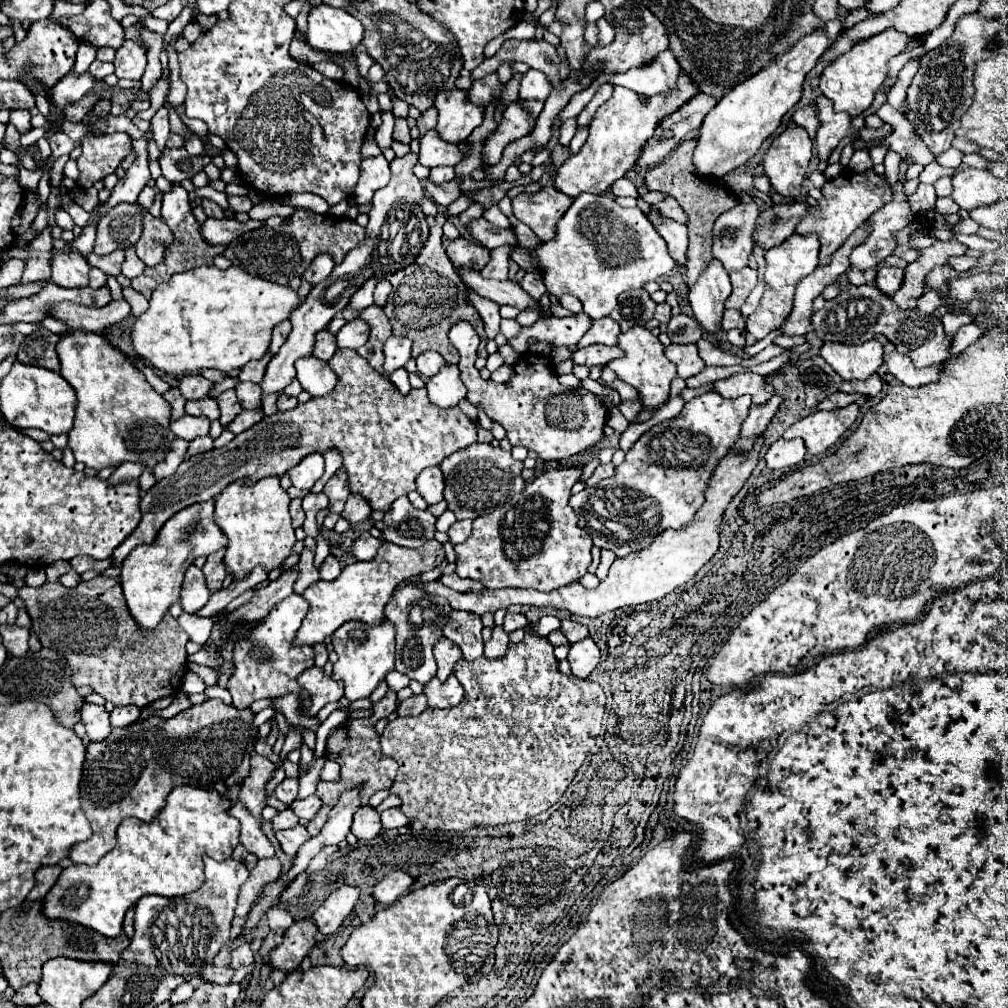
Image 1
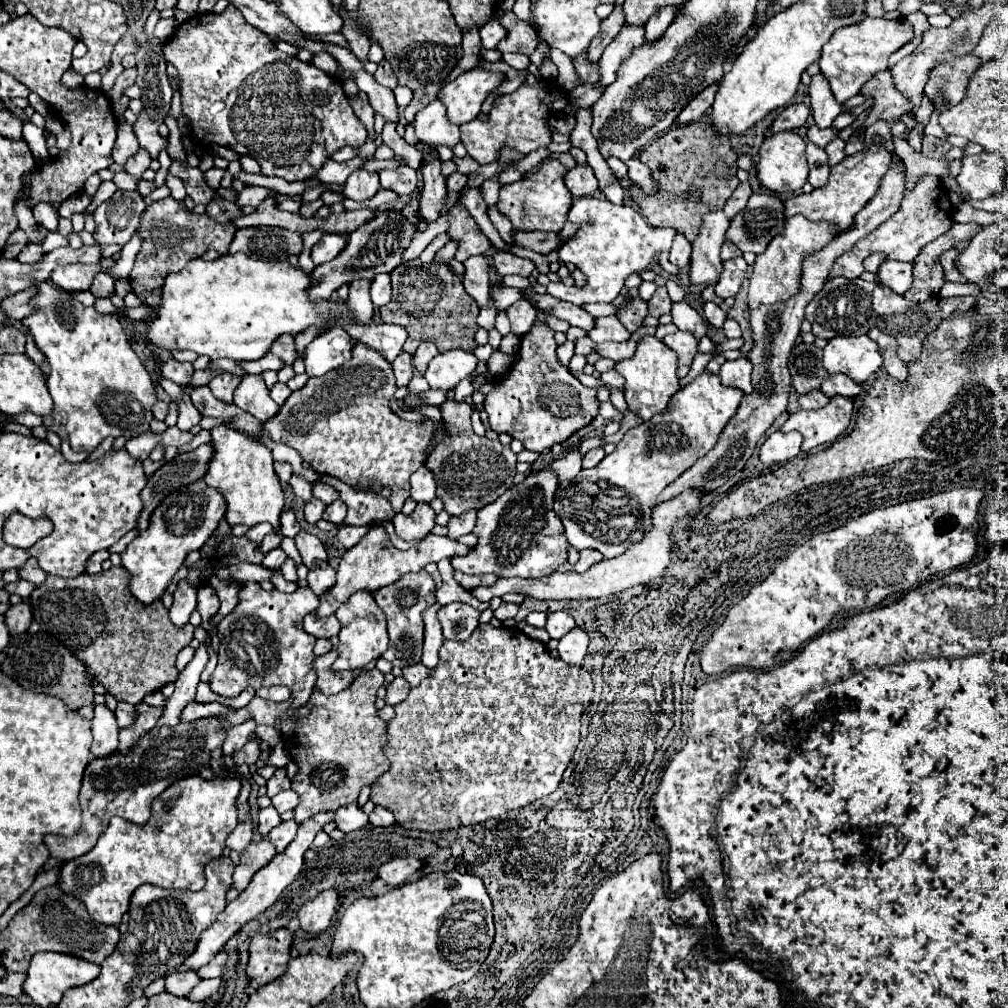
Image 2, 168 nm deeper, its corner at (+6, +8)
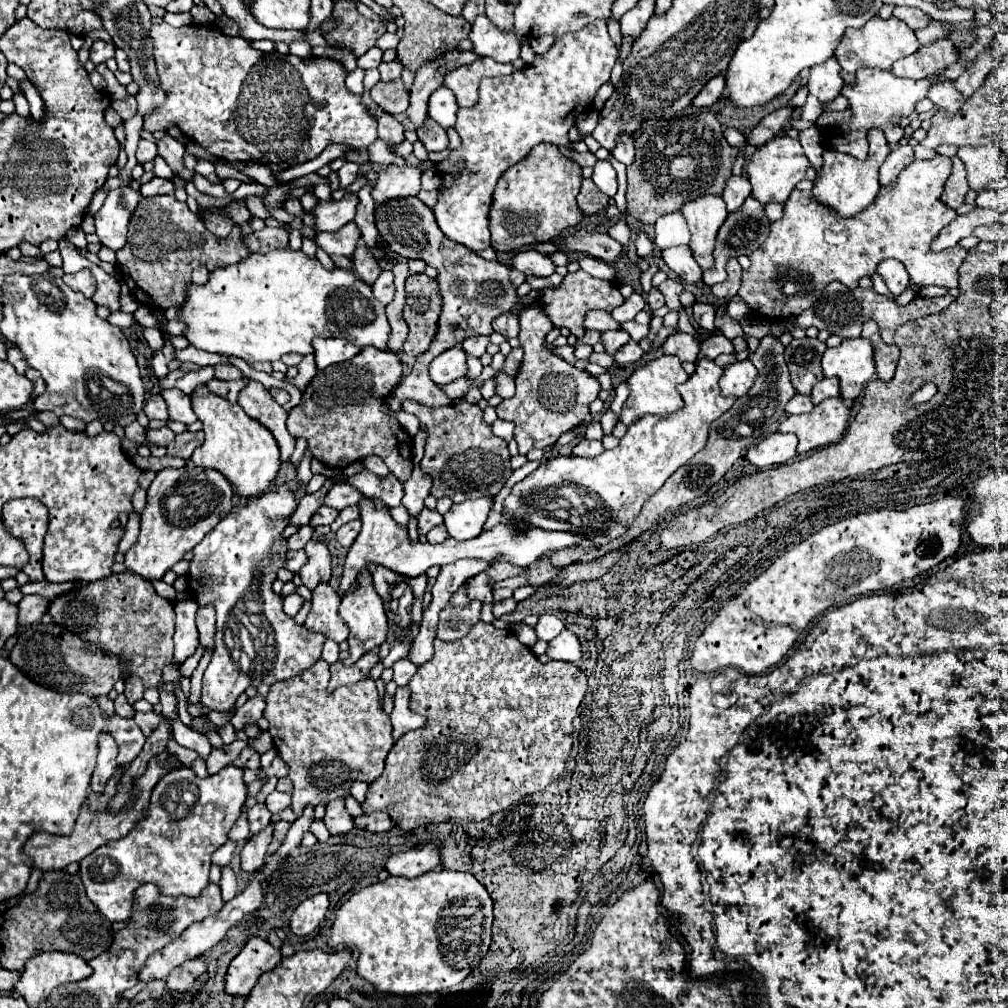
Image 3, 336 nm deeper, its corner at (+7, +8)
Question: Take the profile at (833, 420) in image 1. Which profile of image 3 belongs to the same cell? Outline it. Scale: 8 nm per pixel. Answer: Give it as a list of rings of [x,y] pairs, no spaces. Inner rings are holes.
[[[840,397],[826,399],[816,405],[810,413],[804,415],[788,415],[778,431],[794,433],[798,437],[796,451],[810,453],[818,447],[826,447],[842,439],[850,419],[850,409],[844,405]]]

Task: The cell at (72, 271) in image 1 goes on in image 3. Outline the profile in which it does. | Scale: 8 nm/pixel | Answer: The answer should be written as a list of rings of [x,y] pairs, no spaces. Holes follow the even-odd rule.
[[[82,269],[78,273],[72,273],[72,275],[64,275],[62,277],[64,283],[68,287],[72,287],[74,291],[80,291],[84,297],[92,297],[94,295],[94,289],[96,289],[96,279],[94,275],[90,273],[90,269]]]

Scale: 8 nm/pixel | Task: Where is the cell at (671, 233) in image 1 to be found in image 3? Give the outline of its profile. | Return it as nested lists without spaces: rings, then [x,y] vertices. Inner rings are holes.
[[[680,245],[680,247],[668,247],[662,251],[662,259],[664,263],[688,285],[696,285],[698,281],[702,281],[702,269],[700,265],[694,261],[692,251],[688,245]]]

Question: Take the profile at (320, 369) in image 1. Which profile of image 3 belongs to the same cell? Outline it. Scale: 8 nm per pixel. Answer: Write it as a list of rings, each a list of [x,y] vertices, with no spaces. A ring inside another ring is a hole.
[[[318,337],[314,341],[314,347],[316,347],[314,357],[316,357],[318,369],[326,369],[328,365],[348,361],[360,353],[360,347],[352,345],[348,339],[336,339],[336,337],[330,337],[330,339]]]

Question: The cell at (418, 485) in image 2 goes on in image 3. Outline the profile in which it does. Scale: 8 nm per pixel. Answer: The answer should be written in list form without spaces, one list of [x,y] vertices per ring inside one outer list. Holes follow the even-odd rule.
[[[414,465],[412,475],[402,483],[402,487],[404,487],[402,505],[408,509],[410,515],[416,517],[424,509],[424,499],[430,495],[432,479],[428,479],[428,475],[424,475],[418,465]]]

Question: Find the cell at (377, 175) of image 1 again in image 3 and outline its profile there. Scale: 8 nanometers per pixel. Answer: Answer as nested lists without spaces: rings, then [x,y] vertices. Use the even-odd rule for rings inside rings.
[[[348,193],[340,201],[326,201],[324,207],[314,207],[312,215],[314,215],[316,233],[338,231],[340,227],[350,223],[356,213],[356,203],[358,203],[358,195]]]

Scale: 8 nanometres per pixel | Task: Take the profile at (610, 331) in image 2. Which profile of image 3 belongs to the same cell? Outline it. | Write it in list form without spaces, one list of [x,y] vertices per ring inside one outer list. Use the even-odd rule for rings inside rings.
[[[624,329],[620,331],[604,331],[602,333],[602,345],[604,345],[604,351],[608,355],[614,355],[622,345],[626,345],[630,339],[628,339],[628,333]]]

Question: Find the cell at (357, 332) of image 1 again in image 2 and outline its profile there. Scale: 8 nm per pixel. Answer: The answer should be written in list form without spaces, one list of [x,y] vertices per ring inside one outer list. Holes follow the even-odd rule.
[[[357,279],[349,285],[349,301],[347,307],[351,311],[353,323],[369,323],[373,317],[373,305],[369,299],[369,283],[367,279]]]

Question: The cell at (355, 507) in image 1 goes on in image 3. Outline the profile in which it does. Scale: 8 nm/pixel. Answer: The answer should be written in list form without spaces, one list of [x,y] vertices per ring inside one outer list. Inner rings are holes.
[[[322,505],[310,519],[310,527],[318,527],[318,525],[332,525],[332,521],[338,517],[338,511],[332,511],[332,507]]]

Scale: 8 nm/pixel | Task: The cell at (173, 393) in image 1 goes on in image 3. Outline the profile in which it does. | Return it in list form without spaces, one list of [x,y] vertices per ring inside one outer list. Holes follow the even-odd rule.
[[[152,395],[146,405],[144,405],[144,413],[148,415],[148,419],[168,419],[168,409],[166,409],[166,403],[160,395]]]

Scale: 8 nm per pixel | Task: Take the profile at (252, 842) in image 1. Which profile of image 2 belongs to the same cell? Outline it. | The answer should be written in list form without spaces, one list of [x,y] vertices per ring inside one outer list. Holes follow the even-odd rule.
[[[247,815],[247,819],[239,823],[227,837],[227,847],[241,853],[251,841],[253,841],[253,823],[251,823],[251,815]]]

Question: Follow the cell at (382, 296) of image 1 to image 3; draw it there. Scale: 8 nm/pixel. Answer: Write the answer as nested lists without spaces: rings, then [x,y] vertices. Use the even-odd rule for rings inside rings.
[[[382,271],[380,277],[376,279],[376,283],[372,285],[374,295],[378,301],[382,301],[384,305],[388,305],[394,299],[394,273],[392,271]]]

